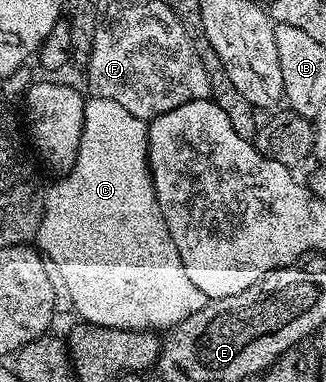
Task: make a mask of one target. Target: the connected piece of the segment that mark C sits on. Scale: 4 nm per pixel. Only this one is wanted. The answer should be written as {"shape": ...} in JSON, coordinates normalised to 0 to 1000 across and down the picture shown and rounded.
{"shape":[[[279,249],[258,277],[258,340],[245,351],[233,424],[215,450],[138,495],[141,537],[110,647],[160,694],[196,764],[202,751],[230,812],[252,825],[242,830],[310,859],[518,864],[638,791],[632,775],[589,749],[546,673],[540,634],[528,634],[503,581],[491,529],[479,529],[460,424],[448,416],[451,332],[451,317],[393,298],[393,288],[344,267],[344,257]]]}

